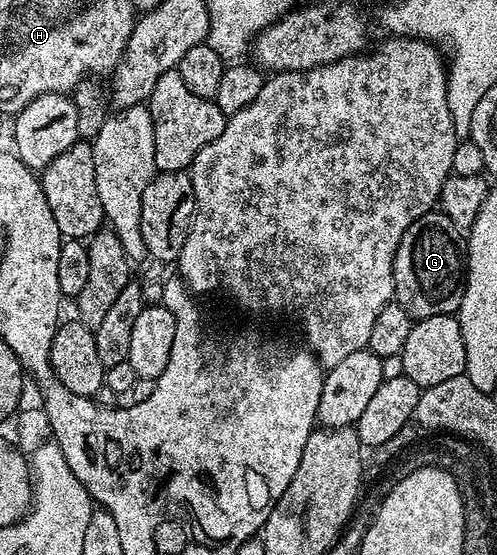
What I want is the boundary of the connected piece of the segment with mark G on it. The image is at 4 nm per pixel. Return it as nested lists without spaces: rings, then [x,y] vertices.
[[[443,212],[419,216],[419,220],[403,232],[403,240],[395,254],[394,299],[414,320],[427,316],[456,315],[465,291],[466,269],[463,231]]]

